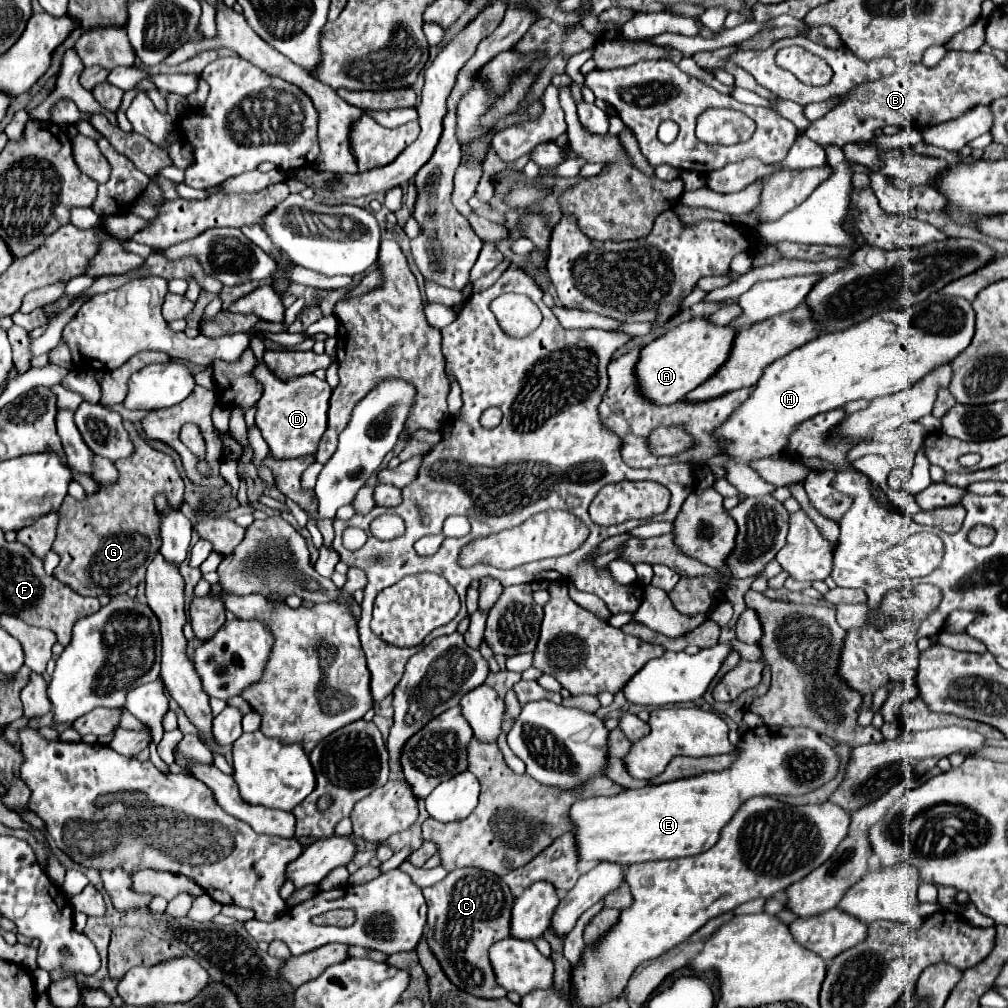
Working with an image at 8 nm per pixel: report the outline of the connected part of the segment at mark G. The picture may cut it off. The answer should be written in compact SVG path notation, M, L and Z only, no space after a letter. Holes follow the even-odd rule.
M124 420L124 426L134 442L134 454L114 462L118 480L100 486L96 494L84 500L66 496L58 510L60 522L52 550L60 556L60 564L54 576L82 596L116 596L138 586L144 580L150 558L162 546L154 496L164 494L174 510L180 510L184 502L185 484L174 462L156 460L156 450L146 442L134 422ZM138 464L142 464L140 478Z

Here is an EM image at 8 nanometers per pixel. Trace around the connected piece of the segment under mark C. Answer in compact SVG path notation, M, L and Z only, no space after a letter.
M458 868L422 892L428 902L426 942L450 982L472 996L504 998L506 990L500 990L494 980L488 950L494 942L508 938L510 910L514 904L510 888L502 882L502 878L486 870Z

